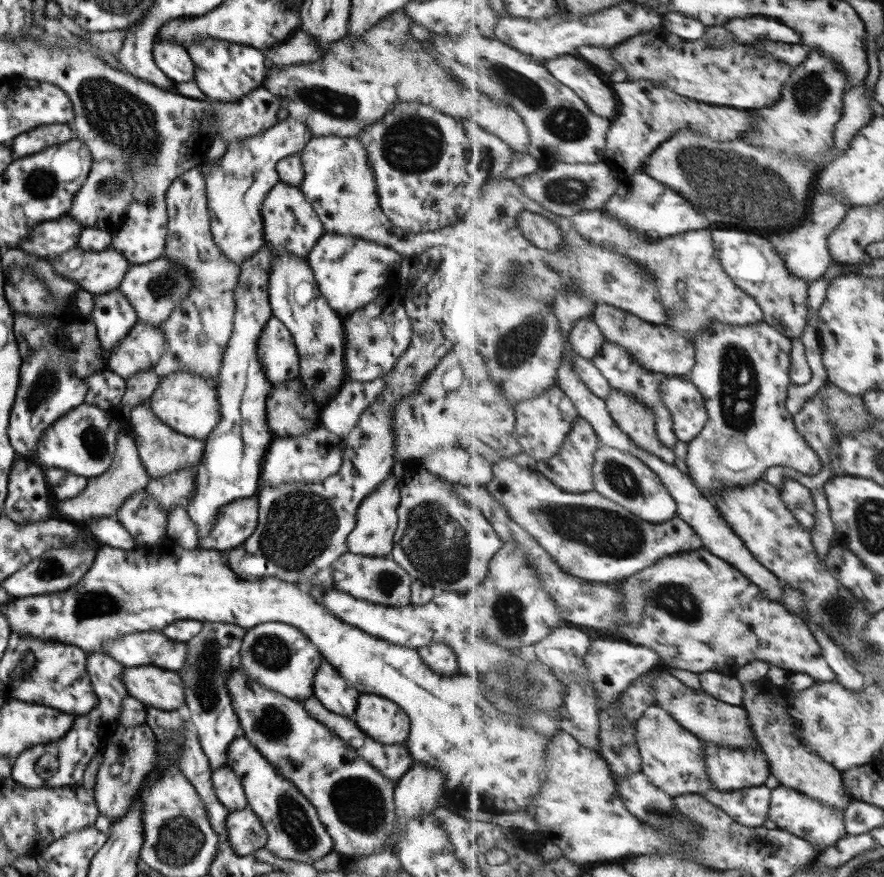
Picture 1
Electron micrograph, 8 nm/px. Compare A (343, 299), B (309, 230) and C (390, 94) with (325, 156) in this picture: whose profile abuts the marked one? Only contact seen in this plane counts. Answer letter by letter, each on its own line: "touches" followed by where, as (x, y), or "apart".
A: touches (365, 240)
B: touches (311, 208)
C: touches (334, 135)

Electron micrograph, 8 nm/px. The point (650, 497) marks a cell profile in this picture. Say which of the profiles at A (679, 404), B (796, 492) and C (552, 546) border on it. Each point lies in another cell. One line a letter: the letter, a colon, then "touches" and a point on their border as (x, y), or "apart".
A: apart
B: apart
C: touches (632, 510)

